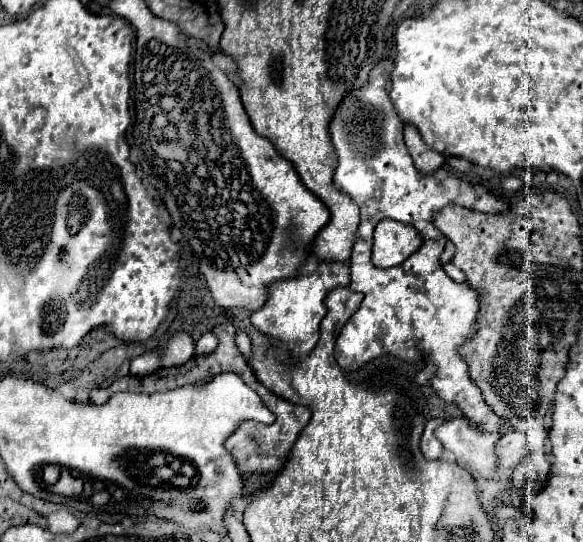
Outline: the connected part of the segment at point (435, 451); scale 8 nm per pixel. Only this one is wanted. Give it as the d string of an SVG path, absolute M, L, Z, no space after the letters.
M435 416L435 418L431 418L427 422L423 438L421 438L421 452L425 454L425 458L431 458L431 460L433 458L441 458L443 448L441 448L441 442L435 438L435 428L439 424L443 424L443 422L445 422L445 416Z

